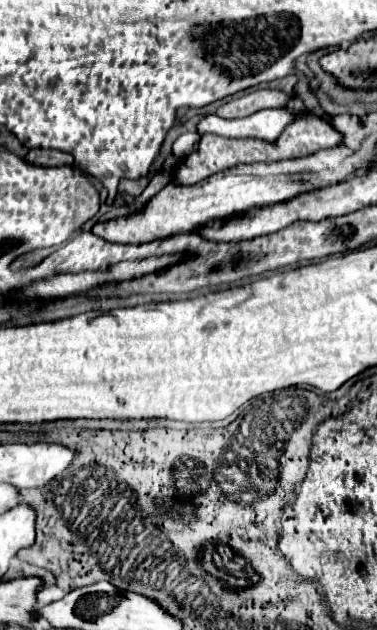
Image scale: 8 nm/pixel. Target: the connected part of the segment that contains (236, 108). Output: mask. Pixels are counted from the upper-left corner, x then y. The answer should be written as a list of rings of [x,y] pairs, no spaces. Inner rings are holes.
[[[260,89],[221,105],[215,114],[225,119],[243,118],[264,108],[285,106],[285,100],[289,96],[277,89]]]

